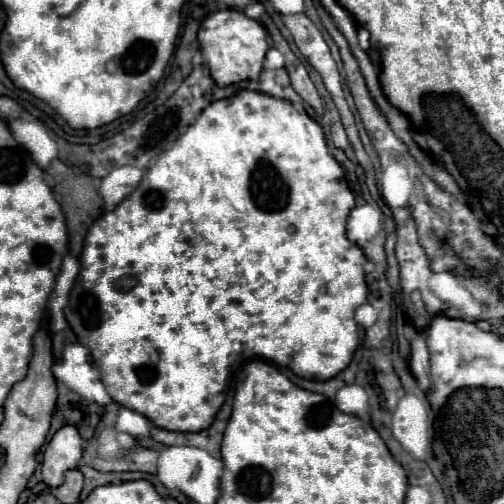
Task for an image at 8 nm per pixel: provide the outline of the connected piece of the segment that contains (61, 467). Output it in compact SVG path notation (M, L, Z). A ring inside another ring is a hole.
M74 426L60 428L48 442L42 460L42 480L50 488L58 488L64 472L78 468L82 460L82 438Z

